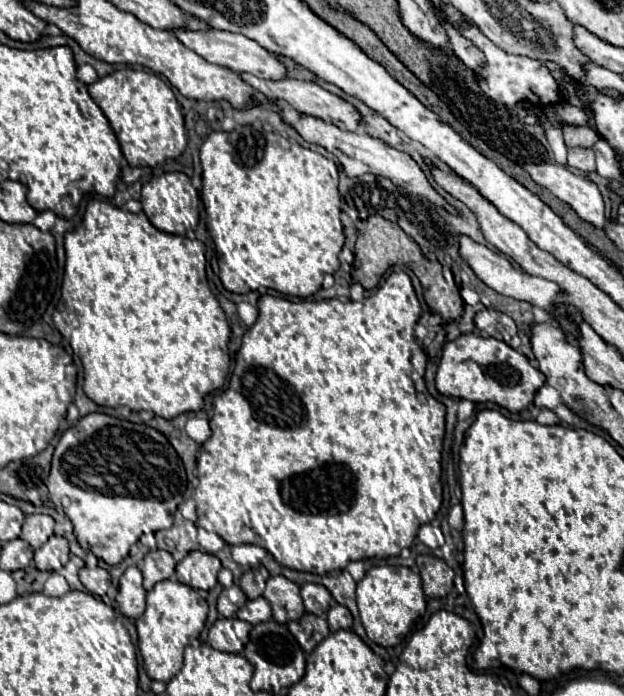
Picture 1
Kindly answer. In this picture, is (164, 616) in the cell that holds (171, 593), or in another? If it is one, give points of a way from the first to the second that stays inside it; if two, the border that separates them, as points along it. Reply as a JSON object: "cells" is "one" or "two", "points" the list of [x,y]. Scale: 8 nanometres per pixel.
{"cells":"one","points":[[177,606]]}

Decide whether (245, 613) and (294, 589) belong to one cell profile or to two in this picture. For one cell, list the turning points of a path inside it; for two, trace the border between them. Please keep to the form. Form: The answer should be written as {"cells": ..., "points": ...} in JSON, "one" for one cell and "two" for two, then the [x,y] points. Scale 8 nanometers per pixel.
{"cells":"two","points":[[262,595],[270,603],[273,619]]}

